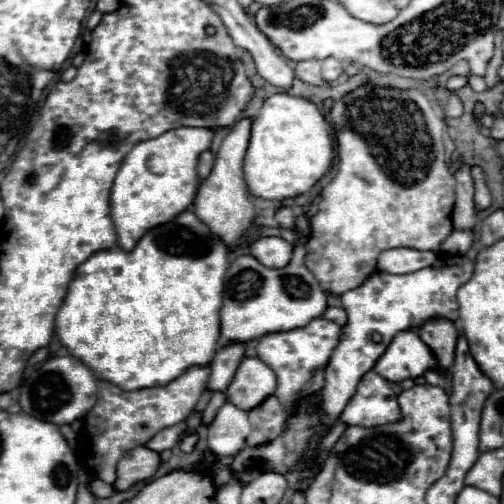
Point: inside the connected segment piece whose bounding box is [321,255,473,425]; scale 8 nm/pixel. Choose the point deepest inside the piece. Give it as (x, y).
(385, 304)

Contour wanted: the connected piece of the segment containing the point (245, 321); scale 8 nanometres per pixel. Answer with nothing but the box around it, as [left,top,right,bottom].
[219,239,327,347]

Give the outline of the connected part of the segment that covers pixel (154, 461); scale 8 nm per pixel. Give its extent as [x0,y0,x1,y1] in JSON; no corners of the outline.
[113,447,159,491]

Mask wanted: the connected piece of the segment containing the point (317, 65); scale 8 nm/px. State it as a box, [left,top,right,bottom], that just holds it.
[295,59,325,85]

